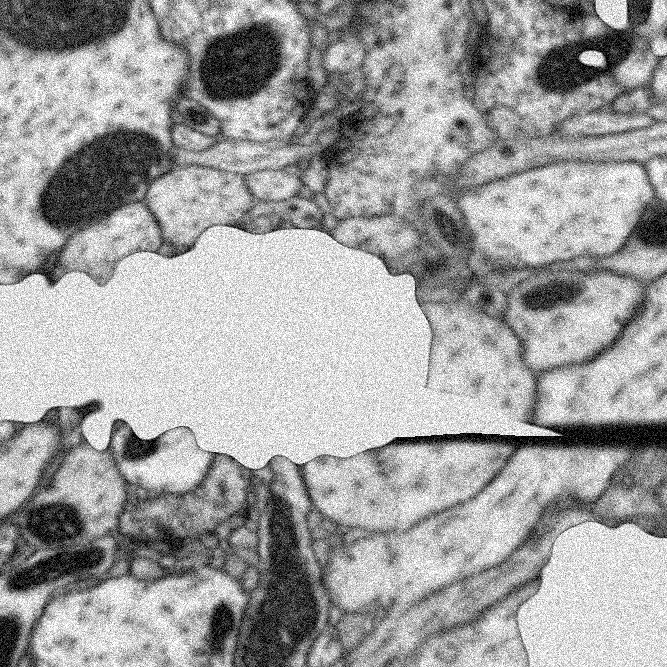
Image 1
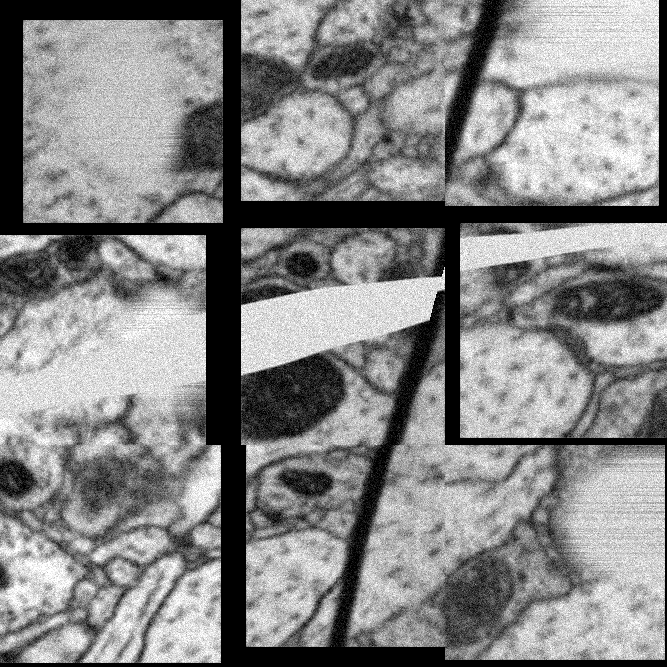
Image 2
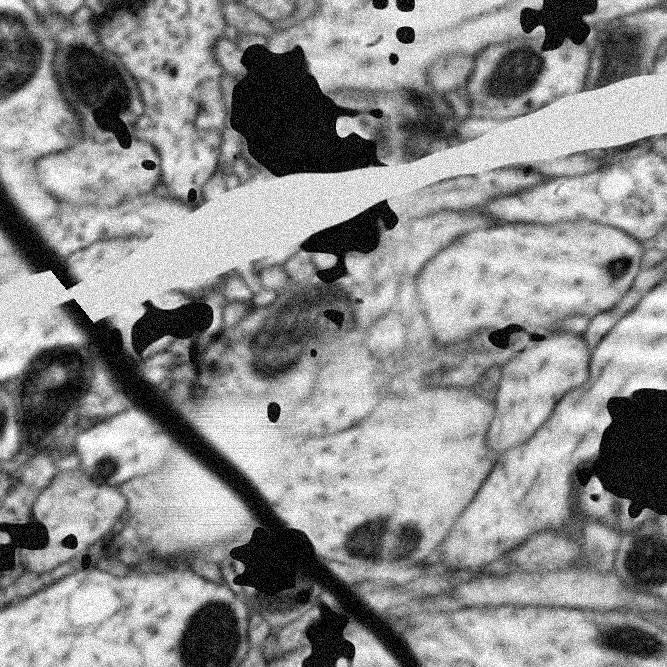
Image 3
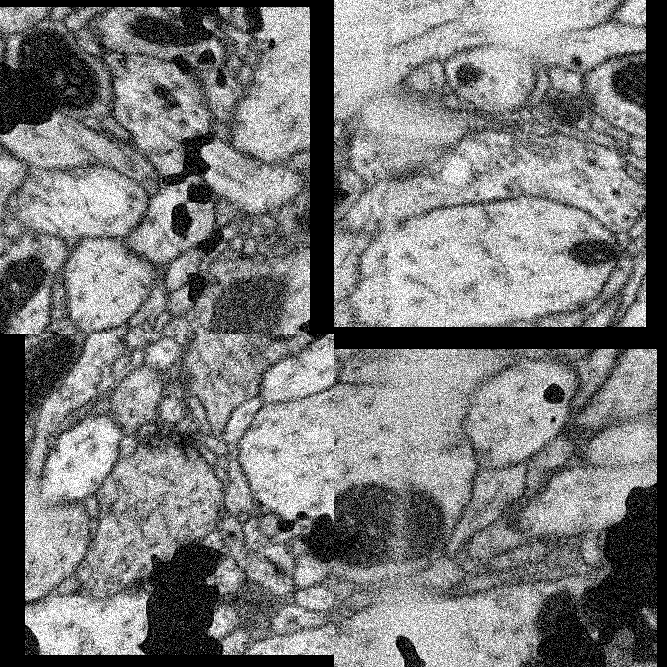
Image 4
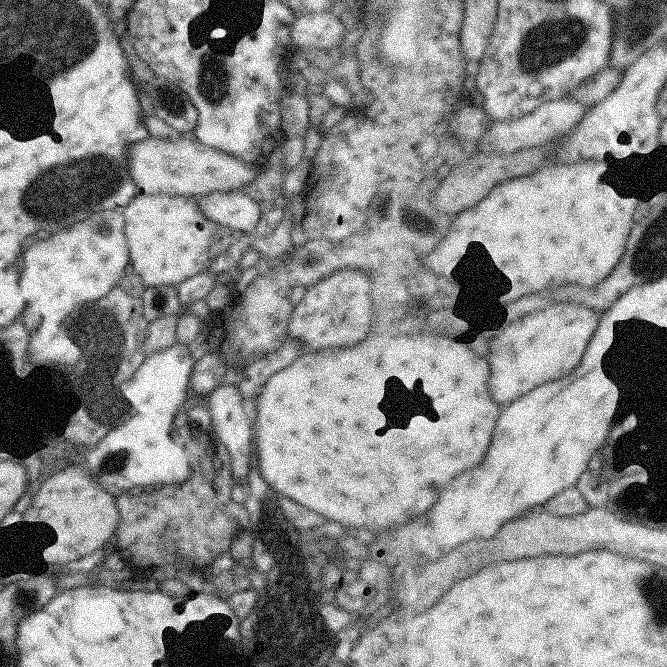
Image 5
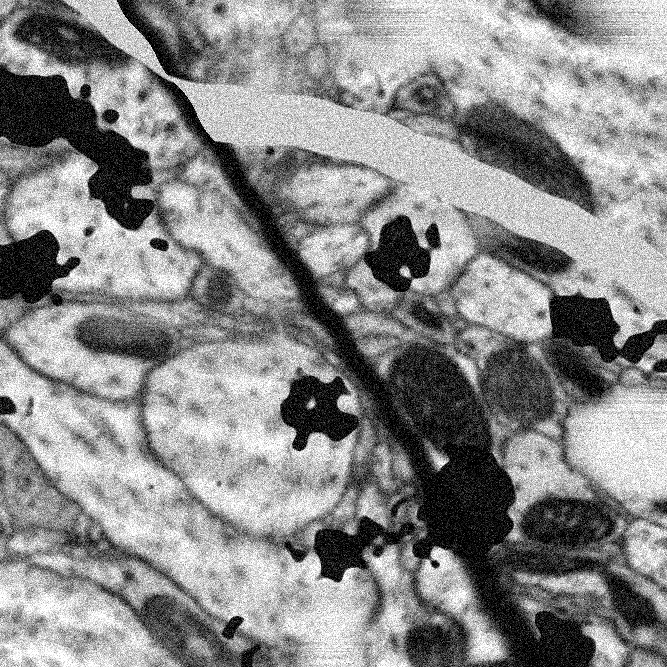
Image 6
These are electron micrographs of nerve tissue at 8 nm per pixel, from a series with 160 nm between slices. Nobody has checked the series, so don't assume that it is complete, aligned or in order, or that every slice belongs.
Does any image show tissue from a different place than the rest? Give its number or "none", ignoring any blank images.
none

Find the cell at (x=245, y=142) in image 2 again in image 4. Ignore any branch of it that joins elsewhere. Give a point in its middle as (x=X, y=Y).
(x=102, y=284)

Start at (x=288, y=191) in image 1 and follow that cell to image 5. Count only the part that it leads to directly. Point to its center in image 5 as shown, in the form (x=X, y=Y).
(x=234, y=210)

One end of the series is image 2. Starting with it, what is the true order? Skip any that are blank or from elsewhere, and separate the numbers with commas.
2, 6, 1, 5, 3, 4

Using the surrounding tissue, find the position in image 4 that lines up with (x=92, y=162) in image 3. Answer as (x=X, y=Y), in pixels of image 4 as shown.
(x=92, y=141)

